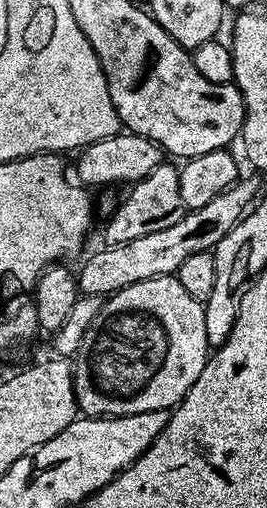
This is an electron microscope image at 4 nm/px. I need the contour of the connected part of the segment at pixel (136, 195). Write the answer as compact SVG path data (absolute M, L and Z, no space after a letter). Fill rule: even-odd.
M162 163L146 175L146 179L137 181L127 190L121 205L113 208L108 221L104 225L105 246L121 245L130 243L130 239L142 239L142 235L151 235L154 231L162 231L166 227L174 227L178 219L185 215L185 207L182 203L182 193L178 191L179 168L174 164Z

